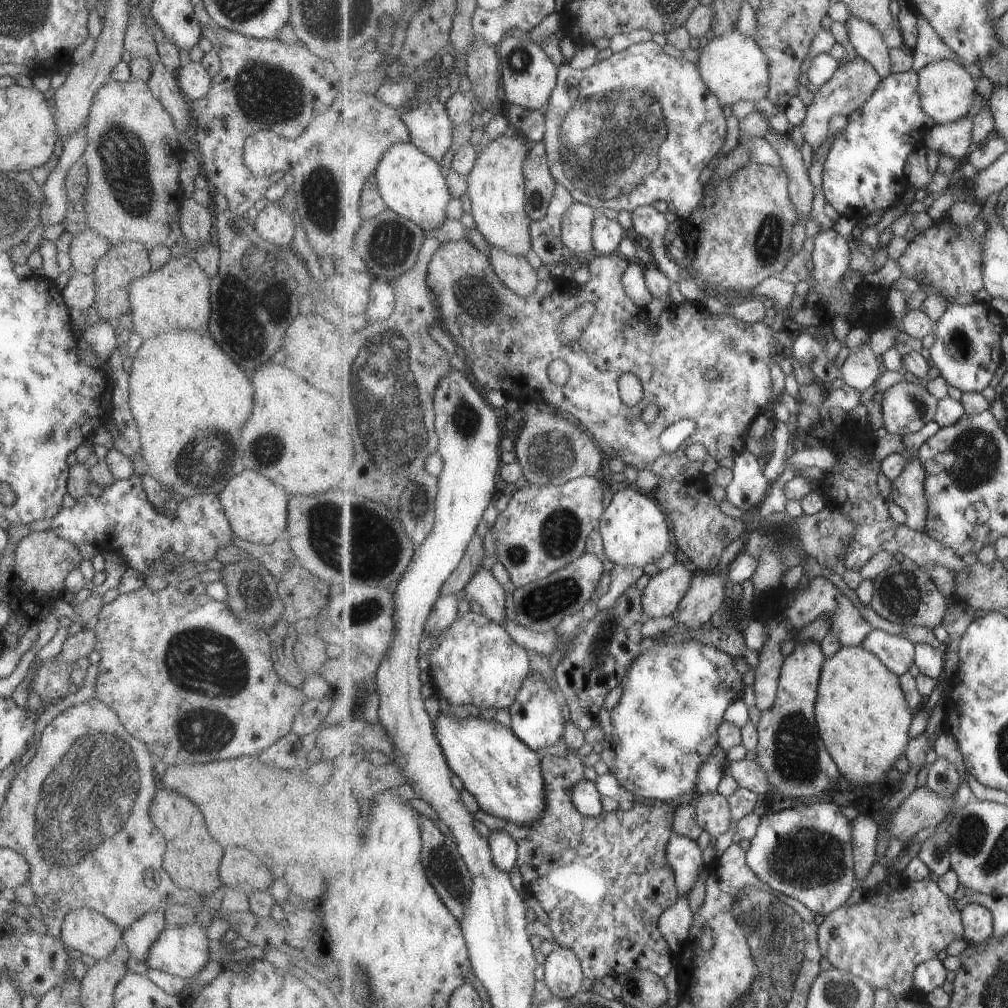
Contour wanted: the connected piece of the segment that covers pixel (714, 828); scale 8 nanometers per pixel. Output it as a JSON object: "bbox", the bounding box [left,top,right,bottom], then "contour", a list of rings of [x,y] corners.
{"bbox":[695,792,732,840],"contour":[[[719,792],[700,794],[695,805],[697,824],[711,835],[712,840],[732,827],[731,808],[725,795]]]}

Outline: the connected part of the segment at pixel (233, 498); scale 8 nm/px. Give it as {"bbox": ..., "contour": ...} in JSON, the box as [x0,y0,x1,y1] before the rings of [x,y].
{"bbox":[216,468,289,545],"contour":[[[244,468],[216,495],[233,534],[239,536],[241,540],[247,540],[255,545],[268,545],[277,539],[286,540],[289,495],[281,486],[273,484],[258,472]]]}

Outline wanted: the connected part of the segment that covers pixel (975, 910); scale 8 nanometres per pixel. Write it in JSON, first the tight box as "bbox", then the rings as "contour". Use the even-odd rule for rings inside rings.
{"bbox":[962,902,995,946],"contour":[[[977,902],[966,904],[962,909],[962,919],[967,943],[974,943],[975,946],[983,944],[994,932],[995,915],[983,904]]]}

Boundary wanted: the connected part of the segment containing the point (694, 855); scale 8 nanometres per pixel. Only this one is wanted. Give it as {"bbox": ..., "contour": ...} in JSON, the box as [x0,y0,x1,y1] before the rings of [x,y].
{"bbox":[669,833,709,896],"contour":[[[673,833],[669,840],[669,864],[675,870],[675,884],[681,896],[688,896],[700,869],[708,870],[709,866],[701,860],[701,853],[697,842],[686,836]]]}

